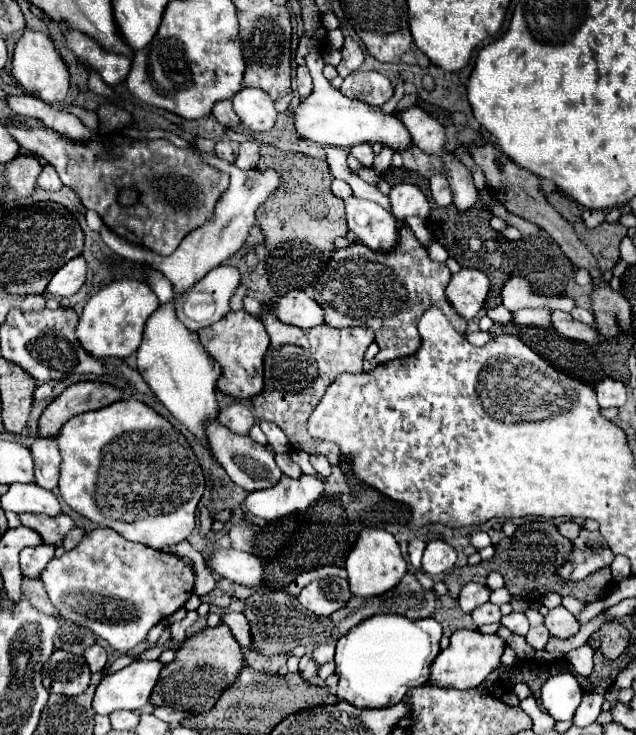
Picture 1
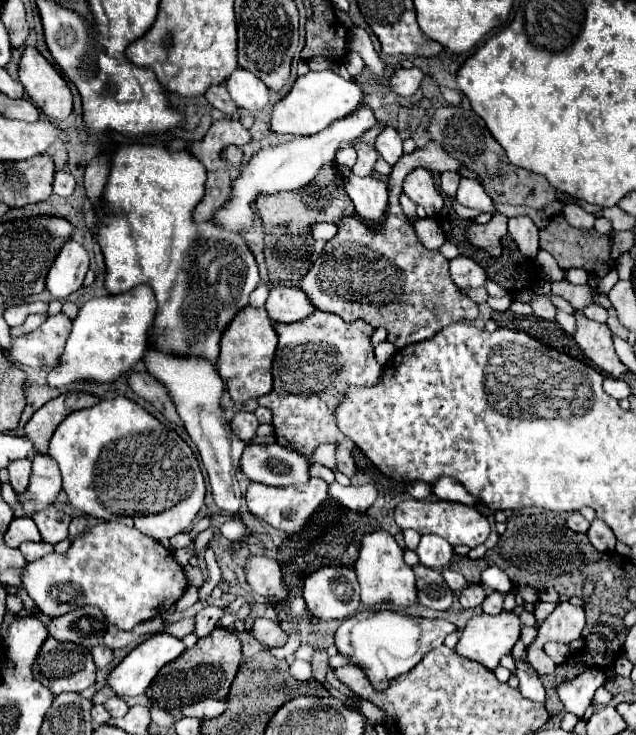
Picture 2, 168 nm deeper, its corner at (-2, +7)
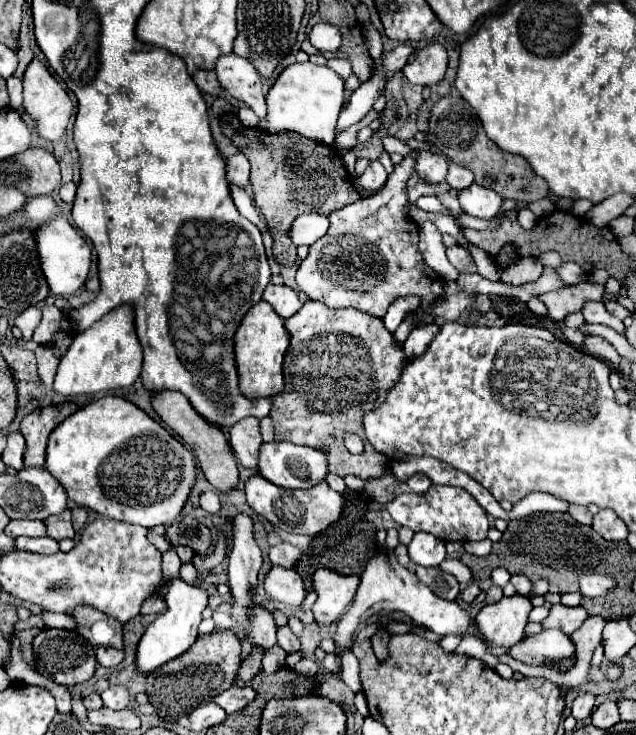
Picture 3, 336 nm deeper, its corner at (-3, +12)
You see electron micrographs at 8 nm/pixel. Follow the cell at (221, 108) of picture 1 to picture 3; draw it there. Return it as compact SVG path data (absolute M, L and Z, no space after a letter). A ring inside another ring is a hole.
M199 70L197 74L193 74L193 80L197 82L197 86L201 88L201 92L207 94L221 94L221 86L217 82L217 76L213 70Z

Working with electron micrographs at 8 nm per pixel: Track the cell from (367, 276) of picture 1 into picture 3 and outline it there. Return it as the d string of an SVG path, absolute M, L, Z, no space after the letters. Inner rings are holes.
M411 154L397 164L379 192L329 214L331 226L327 234L311 244L307 258L297 270L297 286L311 300L319 300L331 308L355 308L383 318L395 298L417 294L423 300L415 312L419 316L417 326L433 324L435 318L427 314L427 308L445 294L445 280L425 264L417 248L419 228L405 218L403 210L409 200L407 180L413 174L415 158L417 154Z

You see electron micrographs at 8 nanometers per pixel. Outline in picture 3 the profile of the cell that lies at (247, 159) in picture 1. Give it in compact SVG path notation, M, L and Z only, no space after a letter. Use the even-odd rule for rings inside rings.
M241 106L241 108L237 110L237 118L239 118L241 124L247 126L247 128L255 128L255 126L259 124L259 118L257 118L255 112L253 112L251 108L247 108L247 106Z

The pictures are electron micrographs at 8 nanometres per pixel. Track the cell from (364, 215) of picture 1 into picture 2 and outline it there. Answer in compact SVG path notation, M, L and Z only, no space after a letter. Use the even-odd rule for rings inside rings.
M350 175L346 179L346 191L354 203L356 215L366 225L380 225L388 209L386 185L372 177Z

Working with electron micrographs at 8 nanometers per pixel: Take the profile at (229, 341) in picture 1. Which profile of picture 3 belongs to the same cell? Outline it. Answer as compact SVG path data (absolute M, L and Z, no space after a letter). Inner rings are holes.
M259 302L255 304L245 318L241 320L237 334L235 334L235 358L237 358L237 368L239 368L239 386L243 396L247 398L273 398L279 392L283 392L283 356L287 354L289 348L289 332L283 326L283 318L277 316L277 312L267 304Z

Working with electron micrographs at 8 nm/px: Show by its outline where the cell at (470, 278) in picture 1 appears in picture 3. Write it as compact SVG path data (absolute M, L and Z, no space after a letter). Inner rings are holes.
M459 244L447 248L447 258L449 258L449 262L451 262L459 272L465 272L465 274L477 272L477 266L475 266L471 254L469 254L465 248L461 248Z

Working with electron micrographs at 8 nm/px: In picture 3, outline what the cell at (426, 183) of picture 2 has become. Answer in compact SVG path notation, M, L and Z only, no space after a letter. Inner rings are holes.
M417 150L417 152L419 152L417 168L415 168L417 174L429 184L443 182L447 176L447 170L449 170L449 160L431 150Z

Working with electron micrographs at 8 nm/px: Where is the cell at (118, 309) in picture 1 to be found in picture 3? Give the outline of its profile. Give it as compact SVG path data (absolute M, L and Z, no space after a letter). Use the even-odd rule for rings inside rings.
M119 306L95 322L83 334L75 336L71 348L59 360L53 390L63 396L97 394L117 388L129 388L141 374L141 344L133 326L133 308Z

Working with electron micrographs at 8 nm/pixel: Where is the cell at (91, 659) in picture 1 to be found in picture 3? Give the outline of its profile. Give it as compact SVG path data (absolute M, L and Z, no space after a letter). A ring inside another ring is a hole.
M99 646L97 648L97 662L101 666L117 666L121 660L123 660L123 650L115 650L115 648L105 648L105 646Z

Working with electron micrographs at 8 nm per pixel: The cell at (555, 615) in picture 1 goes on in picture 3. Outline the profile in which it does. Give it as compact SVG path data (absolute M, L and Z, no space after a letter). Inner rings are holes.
M555 604L551 608L551 614L543 620L543 626L545 628L557 628L565 634L573 634L583 624L585 618L587 618L587 612L585 612L583 606L571 608L571 606Z

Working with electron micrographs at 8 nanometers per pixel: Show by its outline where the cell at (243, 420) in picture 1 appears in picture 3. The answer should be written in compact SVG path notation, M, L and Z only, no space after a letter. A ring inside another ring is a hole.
M245 418L239 420L233 428L231 428L231 438L229 444L233 448L233 452L237 454L237 460L257 472L257 458L259 458L259 448L263 444L261 434L259 434L259 420L257 418Z

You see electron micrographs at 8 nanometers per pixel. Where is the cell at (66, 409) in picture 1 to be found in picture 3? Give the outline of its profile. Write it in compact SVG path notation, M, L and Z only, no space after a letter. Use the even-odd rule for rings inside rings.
M57 404L57 406L39 408L23 418L21 434L25 436L27 442L23 454L25 468L39 468L45 464L45 448L49 434L75 410L77 410L75 404Z

